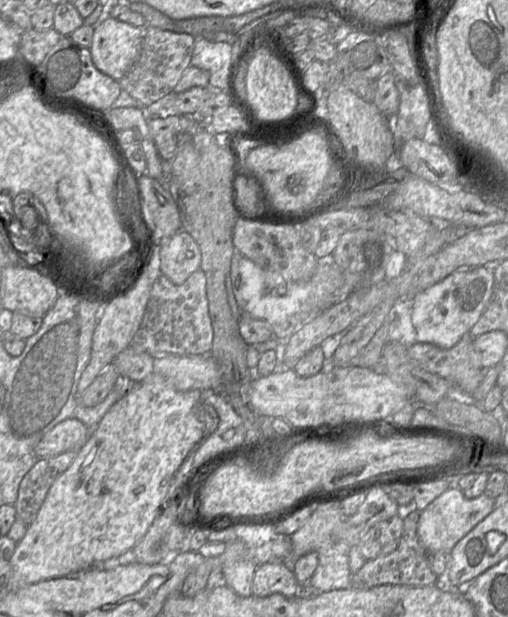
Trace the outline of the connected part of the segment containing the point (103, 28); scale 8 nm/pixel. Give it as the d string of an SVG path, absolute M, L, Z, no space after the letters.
M108 17L94 27L91 58L105 75L120 81L133 67L142 49L143 29Z

